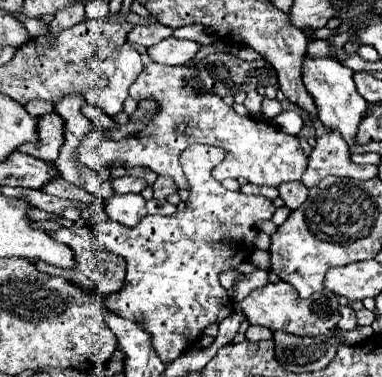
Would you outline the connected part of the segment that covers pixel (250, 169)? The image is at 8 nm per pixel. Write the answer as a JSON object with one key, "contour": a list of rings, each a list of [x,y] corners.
{"contour":[[[152,62],[152,64],[142,68],[138,78],[134,80],[134,84],[130,86],[128,94],[134,100],[146,100],[146,98],[154,100],[158,106],[158,112],[150,118],[150,122],[142,130],[138,130],[122,140],[112,140],[112,138],[108,138],[108,134],[104,130],[94,128],[92,132],[88,132],[82,138],[82,142],[76,150],[76,160],[80,164],[84,164],[92,170],[110,170],[110,168],[118,168],[118,166],[122,166],[122,168],[150,168],[158,176],[170,176],[180,190],[189,190],[188,181],[180,164],[178,164],[178,158],[180,158],[184,148],[198,142],[198,144],[214,144],[214,146],[220,146],[222,150],[226,150],[220,166],[216,166],[212,170],[212,176],[218,182],[222,182],[226,178],[240,178],[242,176],[250,184],[280,186],[284,182],[300,180],[304,170],[306,170],[308,158],[302,154],[302,148],[300,148],[300,142],[296,136],[284,134],[276,126],[264,122],[264,120],[254,120],[250,116],[238,116],[234,112],[234,108],[224,104],[224,100],[218,94],[202,92],[202,88],[198,88],[198,78],[196,78],[196,72],[192,66],[164,66],[164,64]]]}

